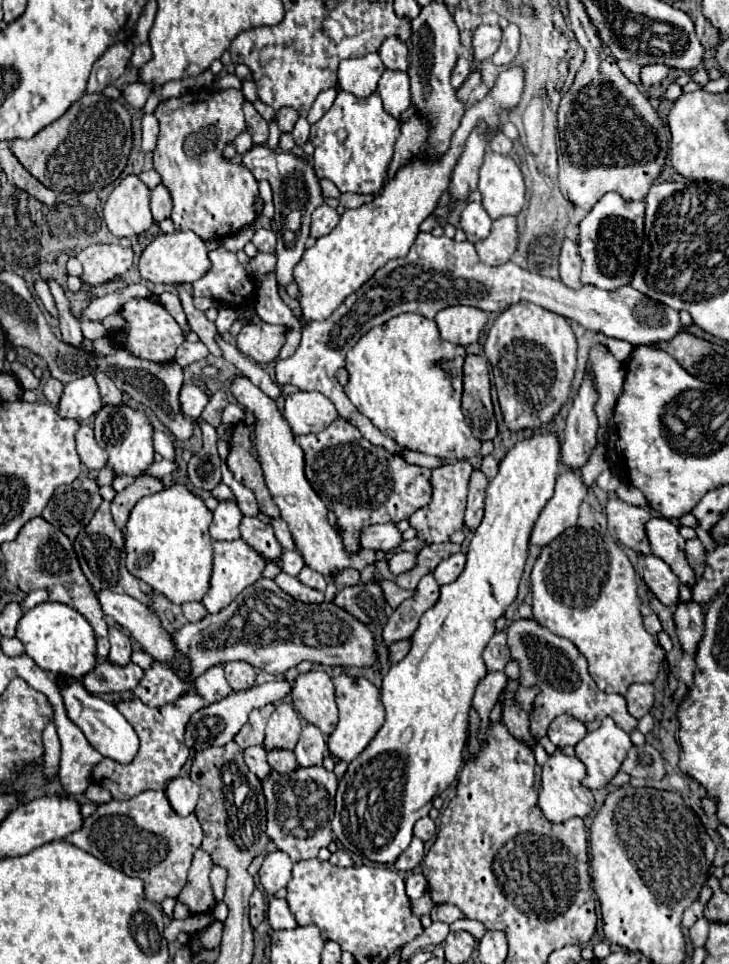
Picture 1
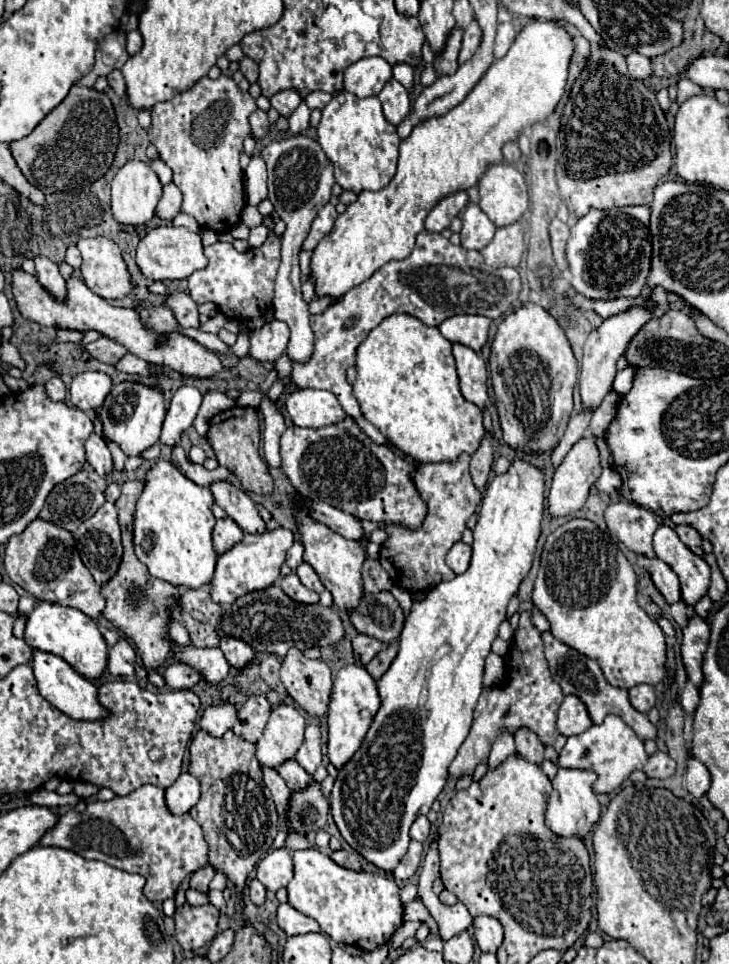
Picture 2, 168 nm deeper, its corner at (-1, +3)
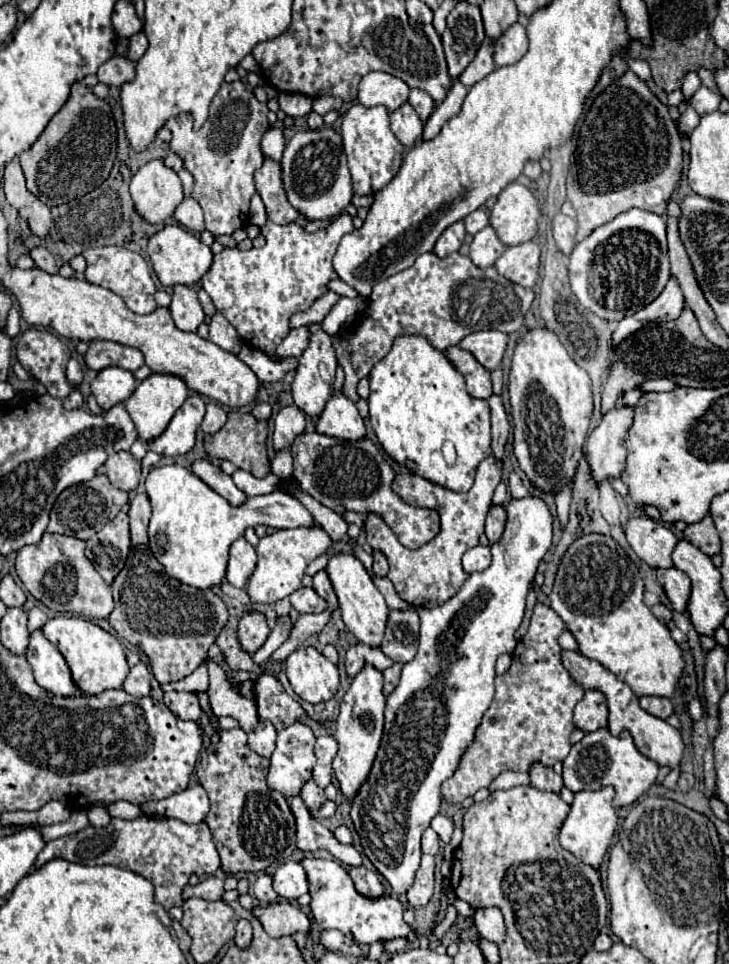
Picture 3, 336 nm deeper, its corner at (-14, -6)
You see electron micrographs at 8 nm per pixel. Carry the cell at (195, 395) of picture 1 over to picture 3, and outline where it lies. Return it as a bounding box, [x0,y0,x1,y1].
[148,393,206,457]

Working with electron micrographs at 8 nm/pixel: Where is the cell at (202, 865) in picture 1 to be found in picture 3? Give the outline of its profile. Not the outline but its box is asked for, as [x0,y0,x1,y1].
[184,877,224,901]

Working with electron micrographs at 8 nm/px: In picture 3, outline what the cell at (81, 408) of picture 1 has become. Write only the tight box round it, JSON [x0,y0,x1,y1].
[90,367,136,411]

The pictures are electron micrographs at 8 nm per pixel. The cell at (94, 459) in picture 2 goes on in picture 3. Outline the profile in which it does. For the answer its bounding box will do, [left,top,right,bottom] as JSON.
[106,453,140,491]

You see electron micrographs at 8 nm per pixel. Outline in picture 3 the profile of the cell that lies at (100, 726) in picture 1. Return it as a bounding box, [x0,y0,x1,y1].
[26,631,80,697]

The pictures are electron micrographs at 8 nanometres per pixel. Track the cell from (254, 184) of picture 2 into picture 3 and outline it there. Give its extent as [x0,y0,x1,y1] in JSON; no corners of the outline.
[262,127,284,162]

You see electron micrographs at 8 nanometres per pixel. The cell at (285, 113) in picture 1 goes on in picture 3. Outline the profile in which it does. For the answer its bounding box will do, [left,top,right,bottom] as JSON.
[278,93,312,117]

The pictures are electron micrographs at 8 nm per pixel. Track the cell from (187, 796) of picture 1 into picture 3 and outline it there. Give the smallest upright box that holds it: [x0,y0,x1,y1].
[140,783,210,823]

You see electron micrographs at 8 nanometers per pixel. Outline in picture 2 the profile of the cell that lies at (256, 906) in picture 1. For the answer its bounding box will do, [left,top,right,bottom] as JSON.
[247,879,266,906]

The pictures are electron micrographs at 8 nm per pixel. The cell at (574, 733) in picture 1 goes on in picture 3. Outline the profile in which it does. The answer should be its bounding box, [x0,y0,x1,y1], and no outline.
[574,691,608,733]

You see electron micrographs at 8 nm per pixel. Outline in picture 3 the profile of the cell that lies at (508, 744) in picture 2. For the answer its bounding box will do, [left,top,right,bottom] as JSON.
[490,771,530,791]

